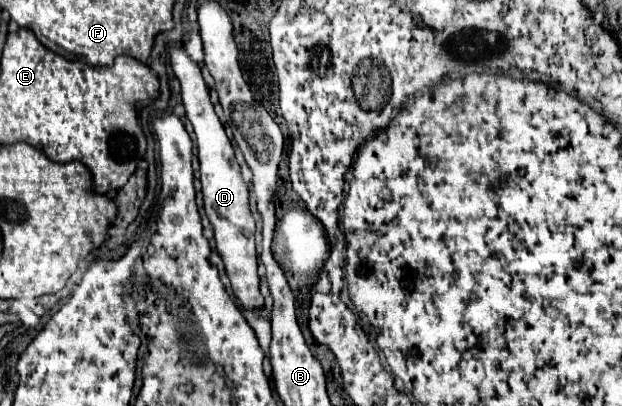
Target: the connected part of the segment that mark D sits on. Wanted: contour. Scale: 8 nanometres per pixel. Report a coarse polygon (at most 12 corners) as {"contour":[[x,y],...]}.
{"contour":[[170,62],[204,210],[242,308],[262,310],[248,186],[198,64]]}

